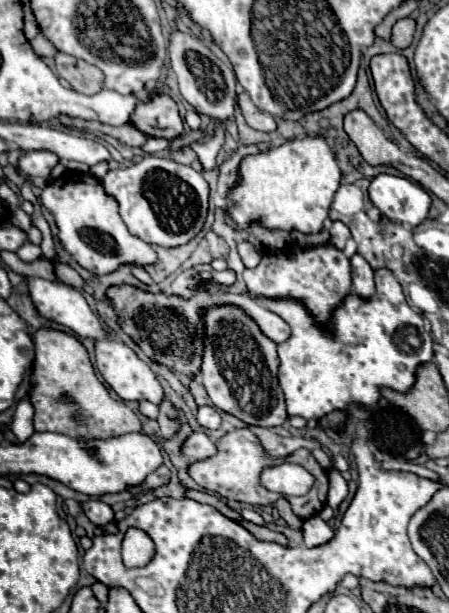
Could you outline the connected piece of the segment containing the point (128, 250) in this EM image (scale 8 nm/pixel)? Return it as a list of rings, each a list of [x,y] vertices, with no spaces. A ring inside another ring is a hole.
[[[64,172],[54,184],[48,184],[42,192],[42,204],[52,212],[58,238],[74,260],[92,274],[110,274],[122,264],[148,266],[156,262],[156,252],[144,240],[132,236],[118,214],[118,204],[108,196],[92,174],[88,172]]]

